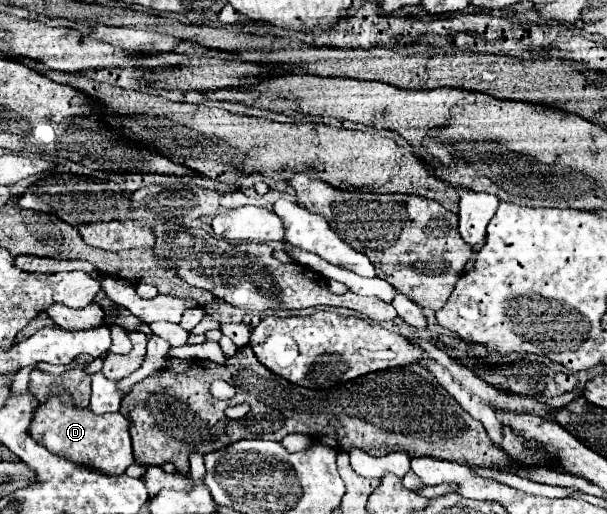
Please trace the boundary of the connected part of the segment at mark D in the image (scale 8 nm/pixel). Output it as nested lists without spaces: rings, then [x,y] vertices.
[[[62,390],[48,396],[46,402],[40,402],[32,416],[30,436],[46,450],[58,456],[66,456],[70,462],[84,464],[92,470],[114,476],[122,474],[134,462],[128,428],[130,424],[120,412],[94,414],[88,408],[78,408],[72,400],[72,394],[68,390]]]

